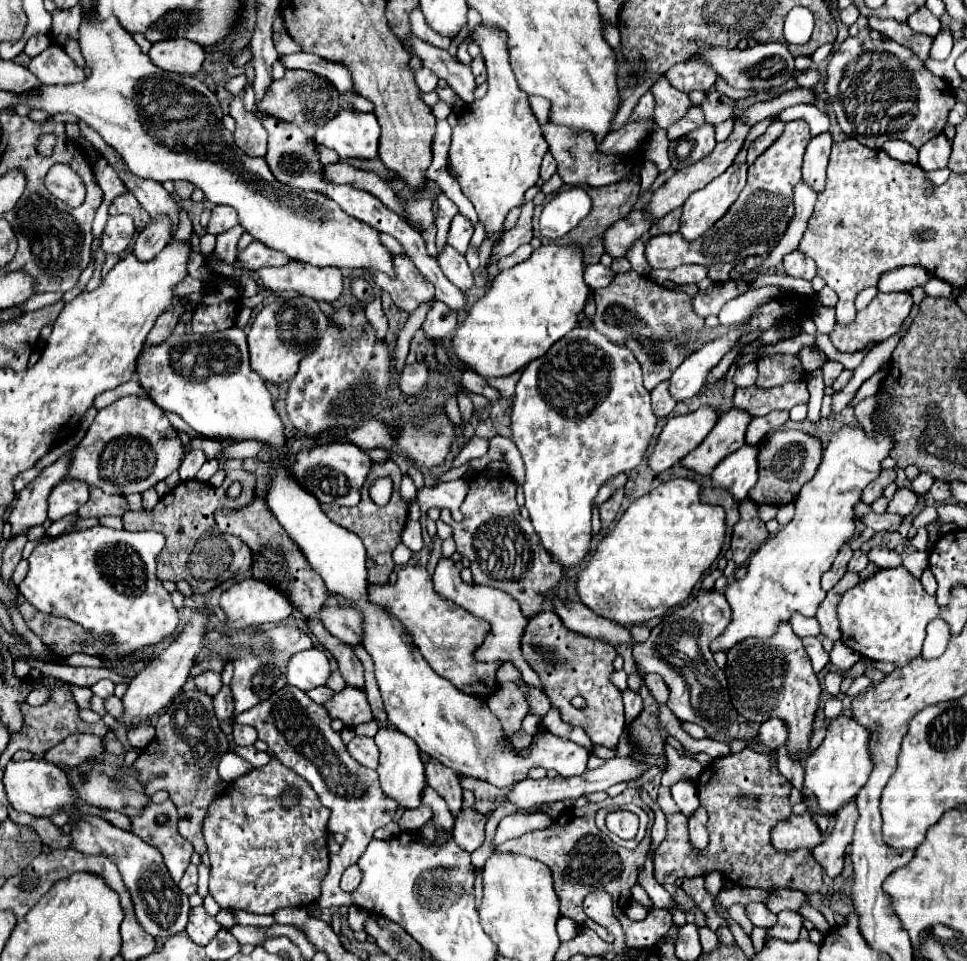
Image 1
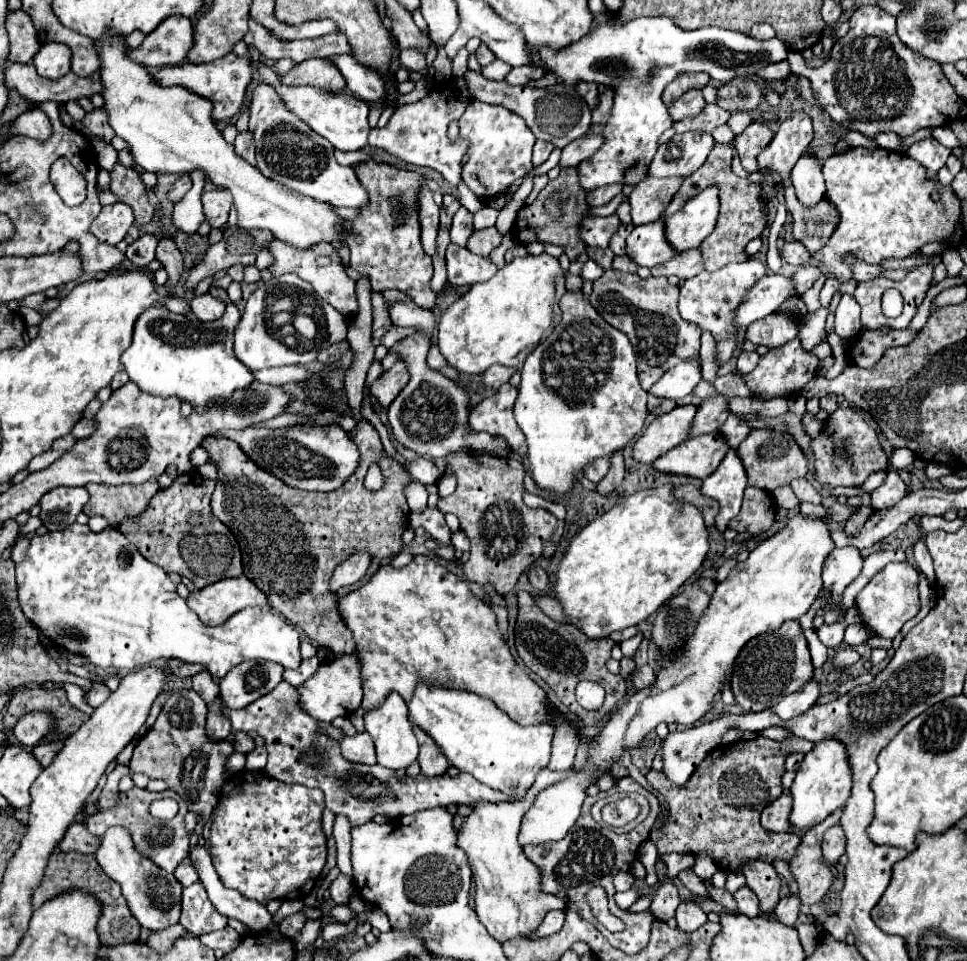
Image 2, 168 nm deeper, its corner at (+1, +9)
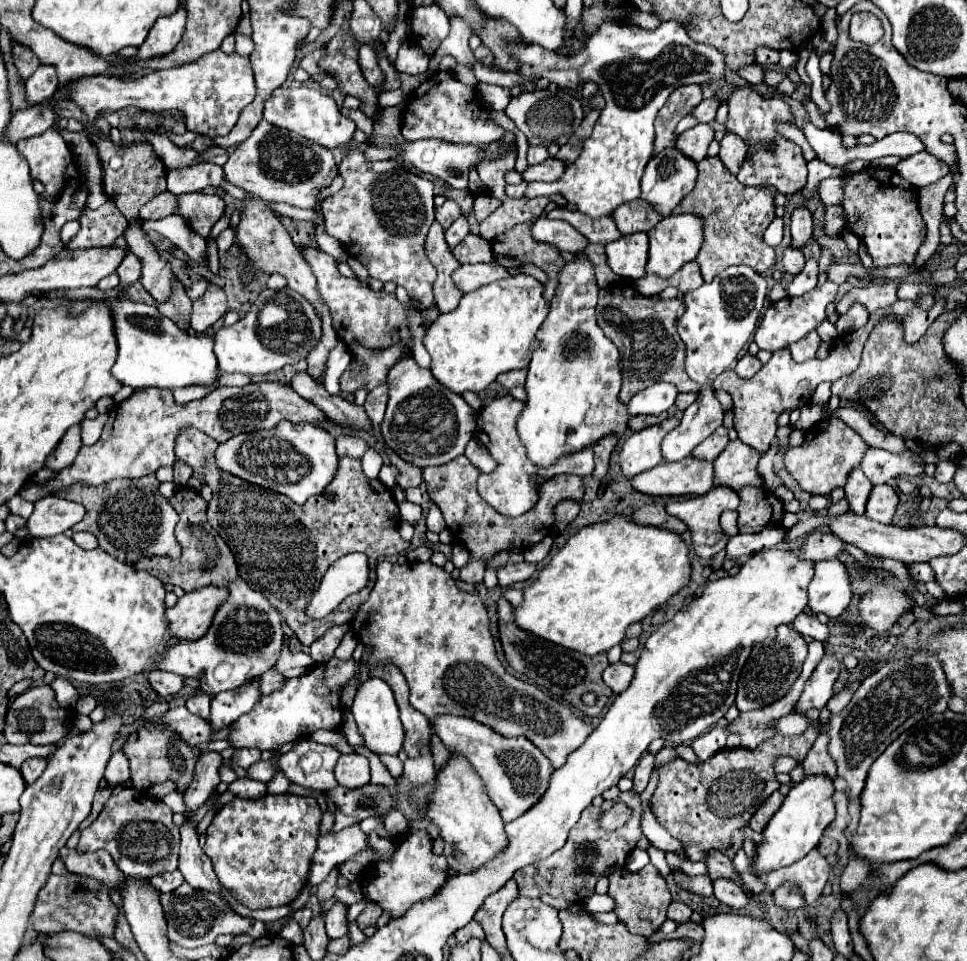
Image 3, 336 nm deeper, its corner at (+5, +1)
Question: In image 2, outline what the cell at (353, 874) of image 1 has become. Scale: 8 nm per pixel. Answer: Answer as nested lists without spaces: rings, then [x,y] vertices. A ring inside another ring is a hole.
[[[338,876],[332,886],[330,886],[330,898],[334,900],[334,904],[348,904],[350,896],[354,892],[354,884],[352,884],[352,878],[348,876]]]

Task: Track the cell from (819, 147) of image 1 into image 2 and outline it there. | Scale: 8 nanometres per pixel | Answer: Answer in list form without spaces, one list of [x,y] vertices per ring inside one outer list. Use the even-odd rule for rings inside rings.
[[[806,154],[802,156],[794,170],[792,170],[792,184],[796,188],[796,198],[806,206],[812,208],[824,198],[824,176],[822,176],[822,166],[816,156]]]

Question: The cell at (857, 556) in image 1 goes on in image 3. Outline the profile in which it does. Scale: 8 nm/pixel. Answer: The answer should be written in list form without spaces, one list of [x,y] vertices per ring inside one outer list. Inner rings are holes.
[[[840,560],[814,564],[814,578],[808,586],[808,606],[814,616],[840,616],[852,600],[848,568]]]

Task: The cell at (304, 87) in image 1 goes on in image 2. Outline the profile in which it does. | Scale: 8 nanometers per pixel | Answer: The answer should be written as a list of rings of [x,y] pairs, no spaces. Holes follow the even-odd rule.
[[[312,58],[300,62],[294,70],[290,70],[286,76],[280,78],[288,86],[318,86],[326,92],[340,92],[344,88],[344,76],[328,58]]]

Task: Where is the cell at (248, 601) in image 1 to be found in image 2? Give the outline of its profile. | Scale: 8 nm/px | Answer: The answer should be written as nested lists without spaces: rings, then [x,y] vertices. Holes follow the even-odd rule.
[[[240,576],[190,592],[186,604],[206,626],[218,626],[246,606],[268,606],[268,600],[246,576]]]

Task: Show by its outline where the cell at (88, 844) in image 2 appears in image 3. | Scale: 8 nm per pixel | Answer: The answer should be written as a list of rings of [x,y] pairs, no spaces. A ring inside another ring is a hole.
[[[62,848],[60,850],[60,858],[66,864],[68,872],[74,874],[84,874],[84,876],[92,876],[100,882],[104,882],[108,888],[116,888],[126,876],[116,868],[112,856],[106,850],[98,850],[98,852],[78,852],[78,850],[70,850],[70,848]]]

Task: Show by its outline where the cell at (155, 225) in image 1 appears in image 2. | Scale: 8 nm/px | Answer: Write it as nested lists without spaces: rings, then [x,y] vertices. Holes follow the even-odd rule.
[[[142,234],[140,238],[136,238],[128,248],[126,248],[126,258],[136,266],[136,268],[144,268],[154,260],[154,252],[156,252],[156,236],[154,234]]]

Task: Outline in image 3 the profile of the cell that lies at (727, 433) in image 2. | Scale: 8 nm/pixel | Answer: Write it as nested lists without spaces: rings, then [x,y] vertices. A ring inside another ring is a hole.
[[[720,426],[720,430],[716,430],[716,434],[708,436],[704,442],[700,442],[696,446],[696,450],[692,452],[692,456],[696,458],[704,458],[704,460],[716,460],[720,456],[720,452],[726,448],[728,444],[728,430],[724,426]]]

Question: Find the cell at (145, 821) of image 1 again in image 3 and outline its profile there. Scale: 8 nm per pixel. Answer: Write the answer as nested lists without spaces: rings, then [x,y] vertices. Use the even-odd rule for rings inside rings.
[[[124,788],[118,796],[110,796],[98,818],[82,830],[76,850],[96,852],[104,848],[126,876],[152,878],[178,868],[178,846],[180,832],[172,822],[172,810],[162,800],[146,796],[142,790]]]

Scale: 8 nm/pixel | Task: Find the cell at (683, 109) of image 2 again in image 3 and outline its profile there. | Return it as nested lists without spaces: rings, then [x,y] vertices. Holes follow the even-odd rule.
[[[706,98],[706,100],[702,100],[696,108],[692,108],[690,116],[694,116],[698,122],[712,122],[714,116],[716,116],[718,104],[720,104],[720,100],[716,100],[716,98]]]

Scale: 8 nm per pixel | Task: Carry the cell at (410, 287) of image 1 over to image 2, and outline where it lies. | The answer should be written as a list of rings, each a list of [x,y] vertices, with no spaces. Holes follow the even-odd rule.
[[[366,160],[358,164],[360,170],[356,172],[360,184],[366,188],[368,192],[368,202],[364,204],[364,208],[358,208],[358,216],[354,220],[346,220],[348,228],[352,230],[352,234],[348,234],[348,248],[350,248],[350,266],[360,272],[366,274],[372,282],[372,290],[380,292],[384,288],[396,288],[400,292],[406,292],[420,308],[428,308],[432,310],[436,306],[436,298],[438,294],[432,294],[430,290],[430,280],[432,280],[432,258],[422,250],[420,244],[420,220],[418,220],[418,206],[416,206],[416,198],[420,194],[420,190],[426,186],[426,176],[418,174],[418,172],[410,172],[410,170],[402,170],[396,168],[390,162],[378,162],[378,160]]]

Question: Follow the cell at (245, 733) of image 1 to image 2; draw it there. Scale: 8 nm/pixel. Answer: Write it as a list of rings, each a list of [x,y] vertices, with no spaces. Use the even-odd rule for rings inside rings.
[[[236,732],[236,734],[234,734],[234,752],[248,754],[248,752],[252,752],[254,748],[256,748],[256,744],[254,744],[254,740],[252,740],[248,734],[244,734],[244,732]]]

